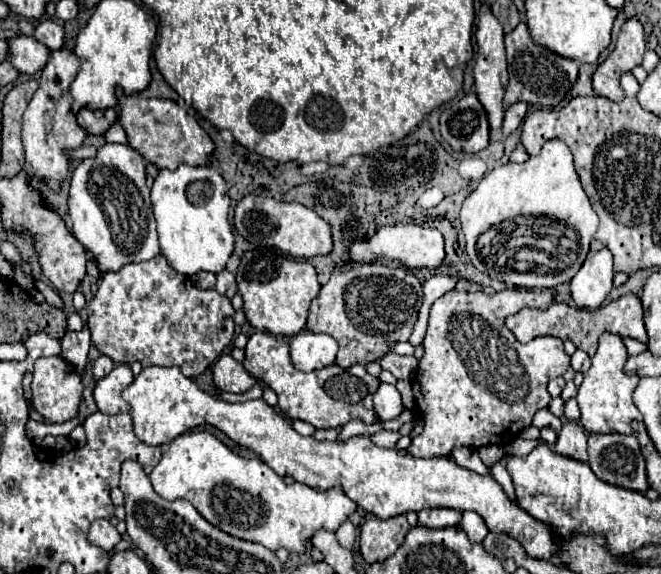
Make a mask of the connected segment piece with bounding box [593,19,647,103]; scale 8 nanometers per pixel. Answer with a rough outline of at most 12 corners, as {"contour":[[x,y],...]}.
{"contour":[[627,19],[593,73],[593,91],[623,101],[619,77],[641,65],[643,25]]}

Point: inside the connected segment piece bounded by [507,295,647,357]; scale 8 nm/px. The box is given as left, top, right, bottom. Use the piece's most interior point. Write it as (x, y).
(624, 317)

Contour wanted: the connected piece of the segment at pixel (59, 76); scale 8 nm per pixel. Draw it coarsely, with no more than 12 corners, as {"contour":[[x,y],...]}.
{"contour":[[51,51],[23,115],[25,161],[59,193],[69,149],[87,133],[71,113],[73,51]]}

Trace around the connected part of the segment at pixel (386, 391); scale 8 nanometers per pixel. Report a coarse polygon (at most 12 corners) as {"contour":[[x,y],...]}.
{"contour":[[381,383],[373,403],[381,421],[403,413],[395,385]]}

